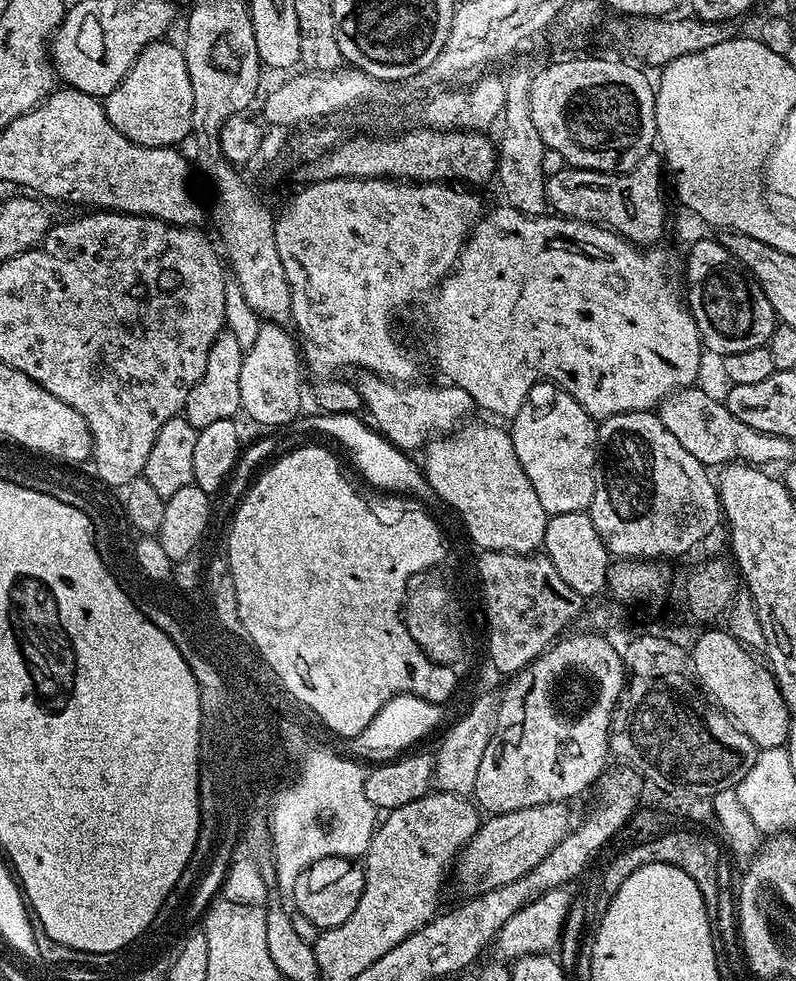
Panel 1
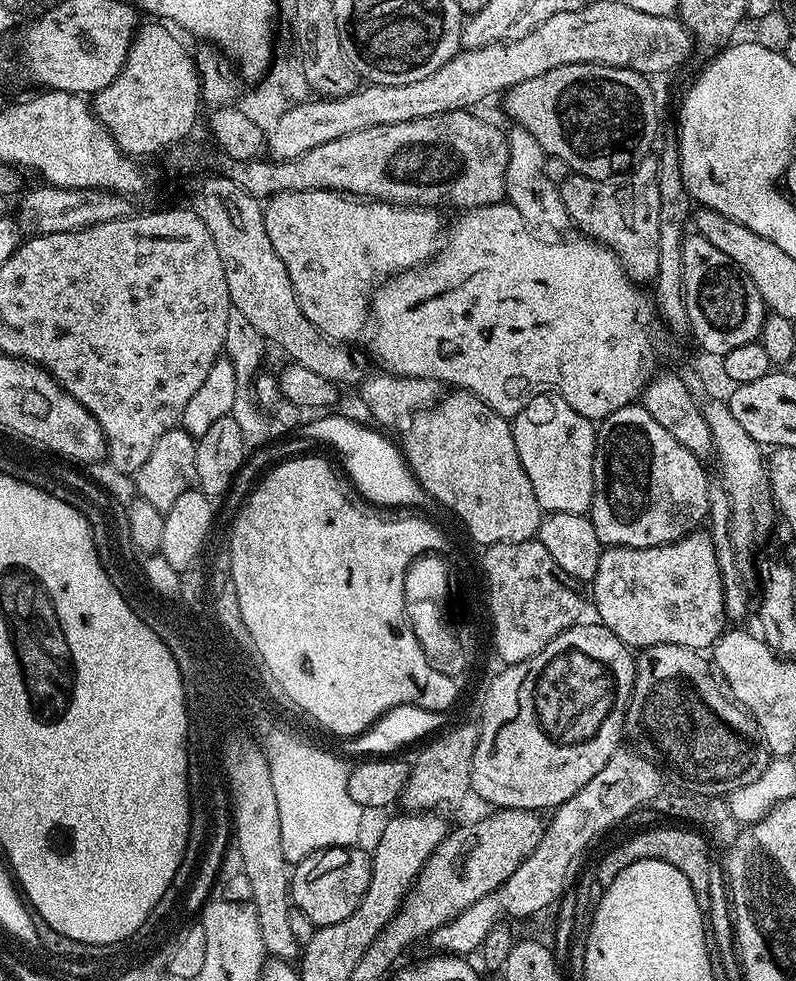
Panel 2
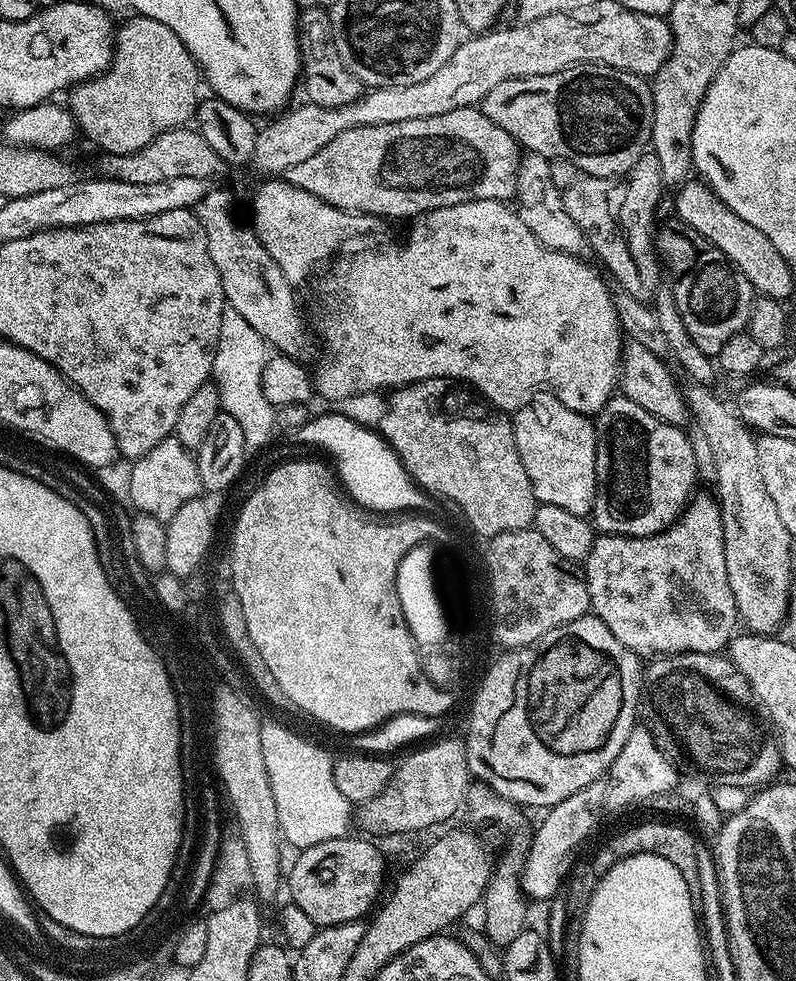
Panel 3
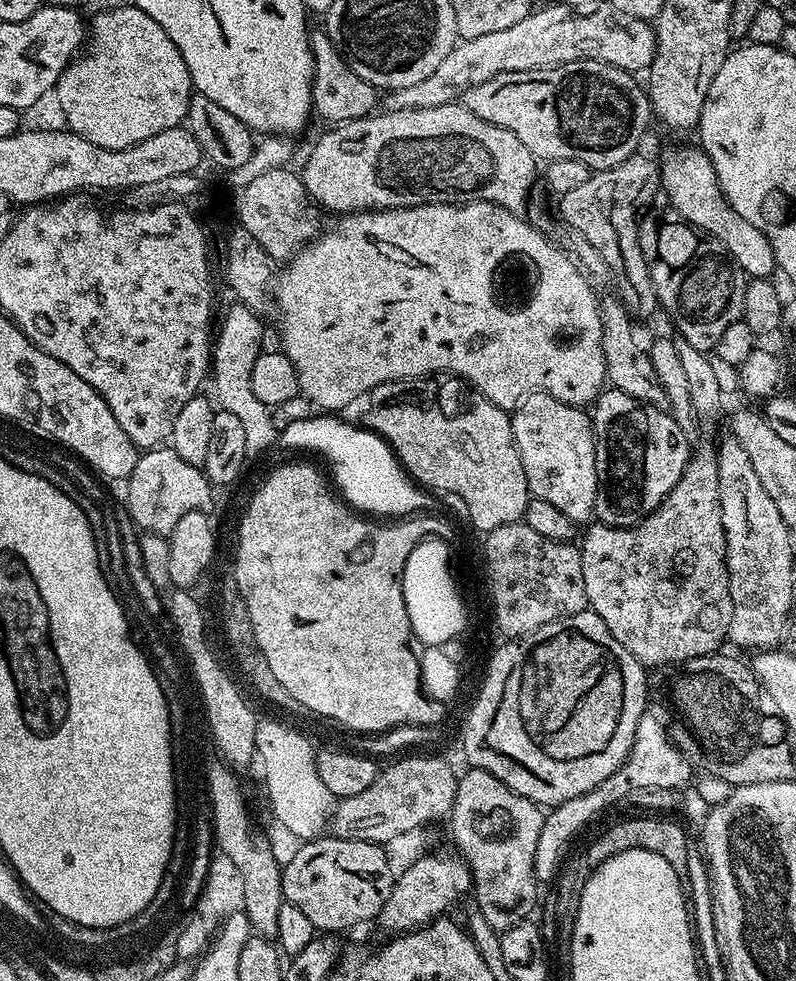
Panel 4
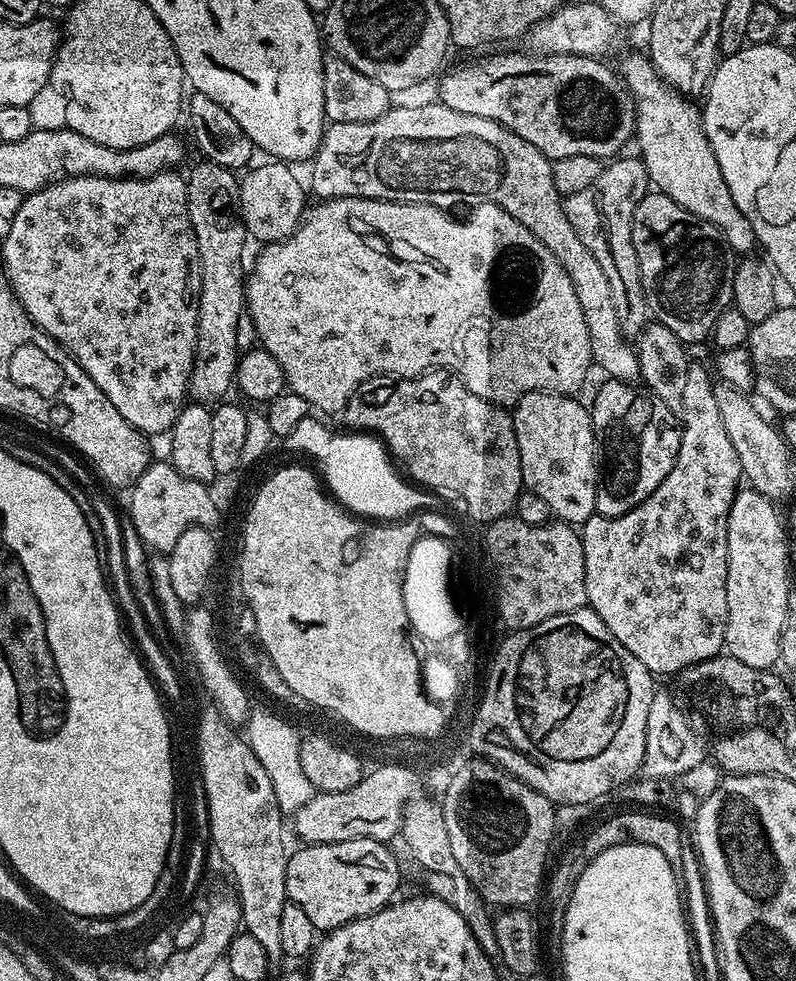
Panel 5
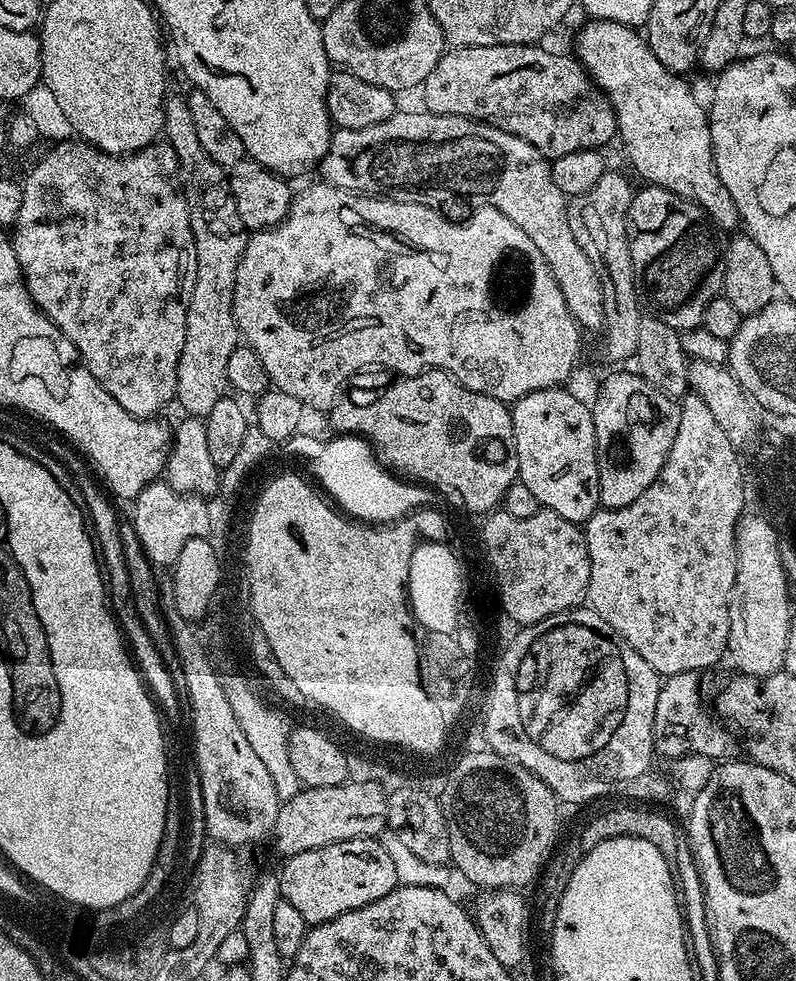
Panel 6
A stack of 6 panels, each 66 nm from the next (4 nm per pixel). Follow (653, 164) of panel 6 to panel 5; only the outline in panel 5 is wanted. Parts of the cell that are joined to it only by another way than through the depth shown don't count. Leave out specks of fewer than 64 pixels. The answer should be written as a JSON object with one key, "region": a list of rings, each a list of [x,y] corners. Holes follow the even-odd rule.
{"region":[[[643,51],[624,56],[618,65],[628,93],[636,104],[635,143],[640,143],[639,155],[648,171],[651,187],[664,192],[678,206],[690,210],[698,218],[710,222],[724,235],[733,253],[748,254],[757,247],[756,235],[742,210],[738,210],[730,195],[730,186],[722,178],[722,170],[714,158],[714,150],[704,133],[702,112],[689,97],[676,92],[658,74],[651,59]]]}

